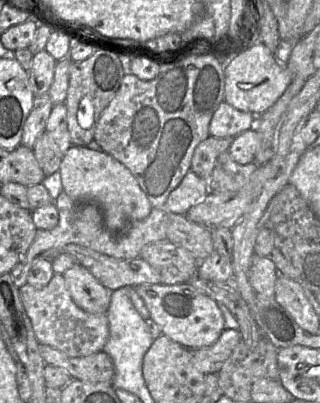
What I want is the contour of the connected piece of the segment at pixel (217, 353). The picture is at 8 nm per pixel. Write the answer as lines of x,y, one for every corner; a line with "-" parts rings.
225,329
211,346
190,349
194,366
204,374
217,374
240,341
239,329

